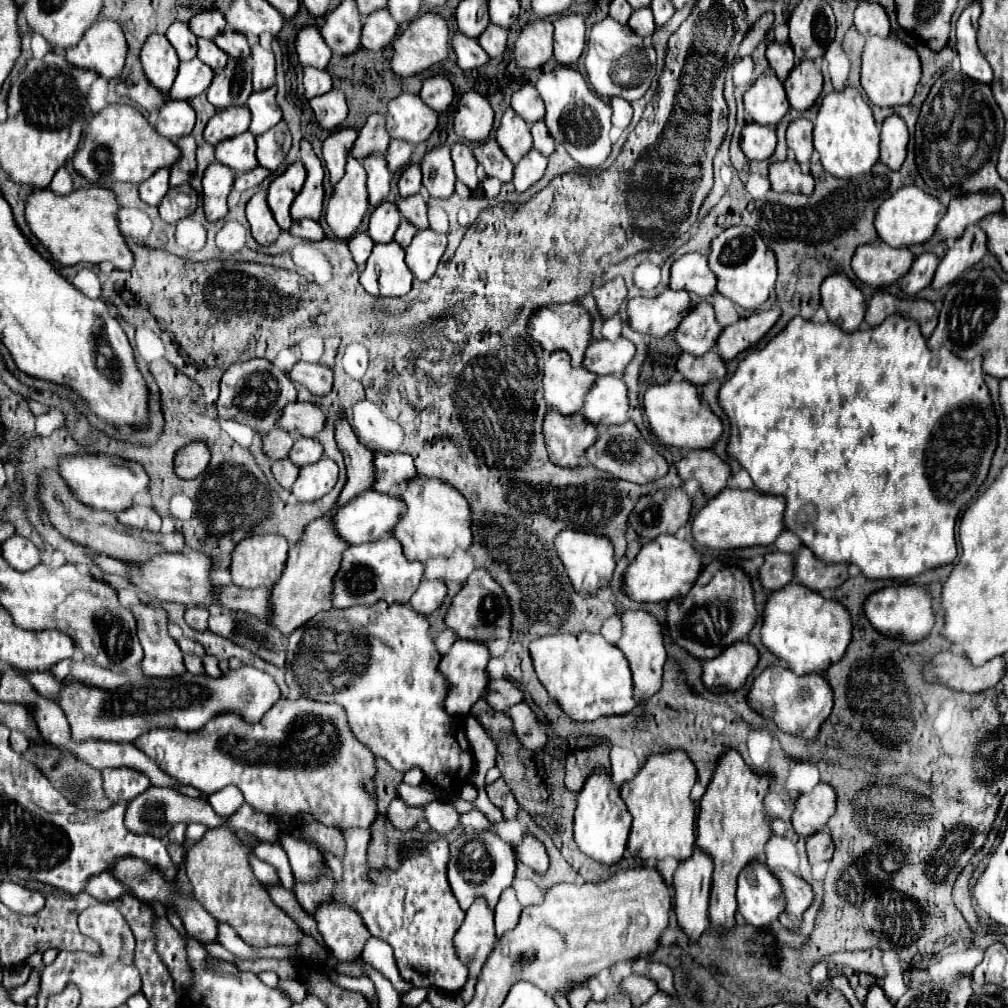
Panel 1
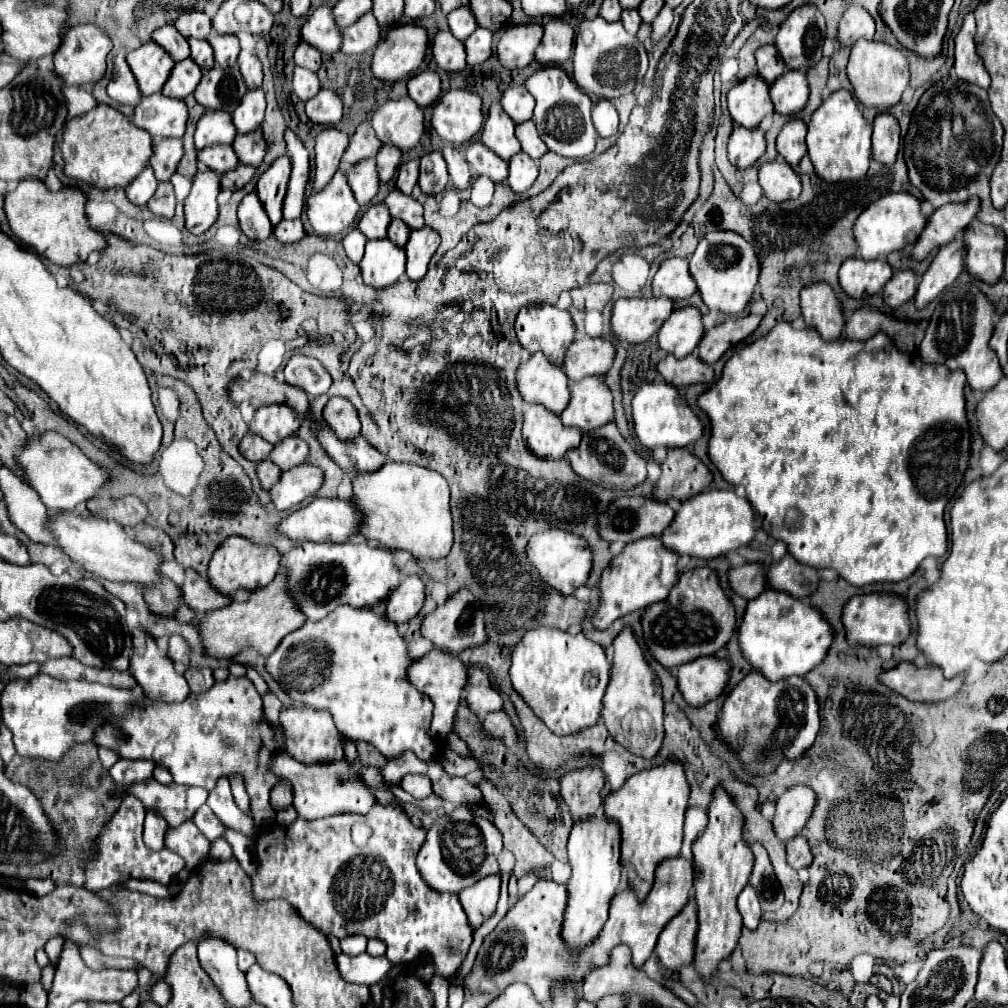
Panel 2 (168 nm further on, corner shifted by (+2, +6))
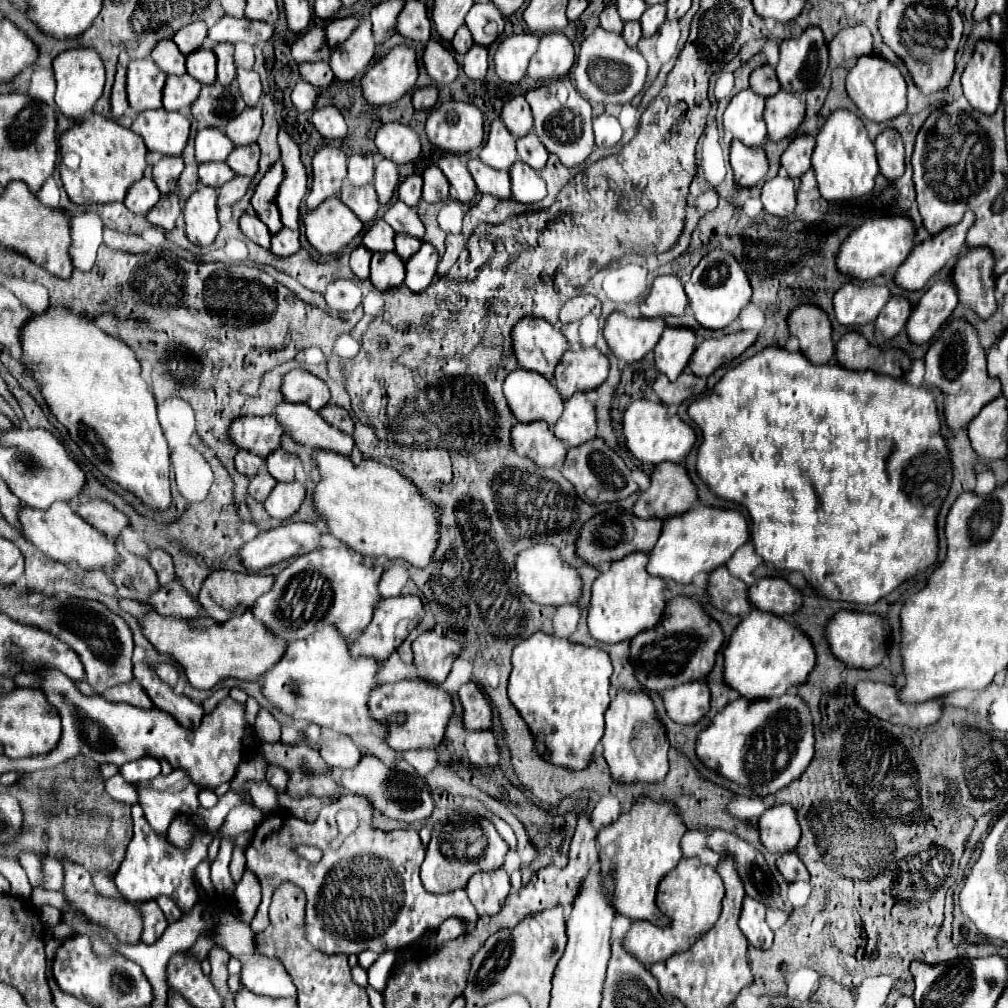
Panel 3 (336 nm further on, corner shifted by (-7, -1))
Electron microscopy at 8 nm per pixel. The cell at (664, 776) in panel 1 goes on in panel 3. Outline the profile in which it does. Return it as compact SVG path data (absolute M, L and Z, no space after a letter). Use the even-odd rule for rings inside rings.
M640 797L614 823L600 829L600 865L604 873L614 877L616 891L612 903L618 913L634 921L646 919L654 925L668 923L668 919L656 907L656 887L672 869L678 867L682 859L680 839L684 833L686 825L682 815L678 815L678 809L670 805L670 801L654 801L650 797Z

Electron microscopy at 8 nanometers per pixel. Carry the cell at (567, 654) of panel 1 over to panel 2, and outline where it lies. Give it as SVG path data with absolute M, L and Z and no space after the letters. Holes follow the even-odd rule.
M533 628L523 634L523 638L515 644L511 652L511 668L509 668L509 678L513 684L513 690L521 694L525 704L531 706L535 716L543 720L543 724L557 736L569 736L577 734L593 724L599 722L599 710L601 710L601 700L605 694L605 688L609 684L609 668L611 662L605 658L605 652L599 644L587 640L581 632L579 634L569 634L563 630L553 630L553 628Z

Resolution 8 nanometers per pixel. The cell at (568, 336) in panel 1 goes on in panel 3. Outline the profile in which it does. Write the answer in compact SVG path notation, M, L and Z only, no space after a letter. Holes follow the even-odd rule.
M524 317L512 331L514 353L520 367L554 379L554 369L568 349L568 339L542 317Z

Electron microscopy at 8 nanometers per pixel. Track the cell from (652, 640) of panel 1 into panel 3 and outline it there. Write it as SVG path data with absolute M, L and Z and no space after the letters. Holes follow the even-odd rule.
M616 689L614 699L606 711L606 733L602 737L604 759L610 765L614 779L622 783L662 781L668 773L668 737L666 729L656 715L650 693L642 689Z

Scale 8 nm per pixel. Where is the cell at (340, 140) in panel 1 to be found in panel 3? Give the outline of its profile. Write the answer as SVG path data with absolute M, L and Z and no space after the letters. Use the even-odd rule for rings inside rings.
M326 145L316 151L316 155L312 159L314 183L312 183L312 191L306 197L308 209L314 209L324 199L340 193L340 187L348 173L346 165L348 165L348 157L342 147Z

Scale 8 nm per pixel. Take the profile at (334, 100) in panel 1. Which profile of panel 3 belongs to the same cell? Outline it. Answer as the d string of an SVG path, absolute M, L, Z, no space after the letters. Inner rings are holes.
M336 105L316 109L312 115L312 123L318 129L318 133L326 139L346 137L346 121L344 121L344 117Z

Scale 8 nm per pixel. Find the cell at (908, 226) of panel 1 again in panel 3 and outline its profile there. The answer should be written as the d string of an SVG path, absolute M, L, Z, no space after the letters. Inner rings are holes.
M906 215L872 217L844 239L836 265L848 277L854 277L860 281L872 281L878 275L882 275L884 271L900 267L906 261L906 257L910 255L914 245L916 245L916 227L910 217L906 217ZM894 225L902 225L902 229L896 229Z

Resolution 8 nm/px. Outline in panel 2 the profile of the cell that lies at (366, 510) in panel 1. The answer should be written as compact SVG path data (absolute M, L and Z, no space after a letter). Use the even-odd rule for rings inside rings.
M315 498L311 504L295 510L287 518L283 518L277 526L279 534L299 542L299 540L309 540L309 542L345 542L349 536L359 532L361 524L361 514L353 510L351 500L339 500L339 498Z

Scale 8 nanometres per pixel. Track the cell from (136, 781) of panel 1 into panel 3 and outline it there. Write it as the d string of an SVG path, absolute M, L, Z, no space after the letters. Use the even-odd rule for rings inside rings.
M144 757L142 761L132 761L122 765L120 775L132 785L146 783L152 781L156 775L160 775L160 763L154 757Z

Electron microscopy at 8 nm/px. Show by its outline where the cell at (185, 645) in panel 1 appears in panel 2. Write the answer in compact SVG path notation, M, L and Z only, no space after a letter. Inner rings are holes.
M171 636L169 638L169 652L167 652L167 656L173 662L177 662L177 660L181 660L181 656L187 656L187 654L189 654L189 646L185 644L185 640L181 636Z

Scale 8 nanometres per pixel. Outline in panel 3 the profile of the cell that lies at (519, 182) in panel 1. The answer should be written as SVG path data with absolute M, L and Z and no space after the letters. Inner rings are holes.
M516 161L510 169L510 181L512 181L512 195L518 203L536 203L546 197L546 181L530 169L530 165Z

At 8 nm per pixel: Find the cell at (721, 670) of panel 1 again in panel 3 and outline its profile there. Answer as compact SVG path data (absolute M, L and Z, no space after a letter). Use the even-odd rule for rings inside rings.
M706 679L686 681L662 693L666 711L672 721L682 725L694 725L710 711L710 687Z

